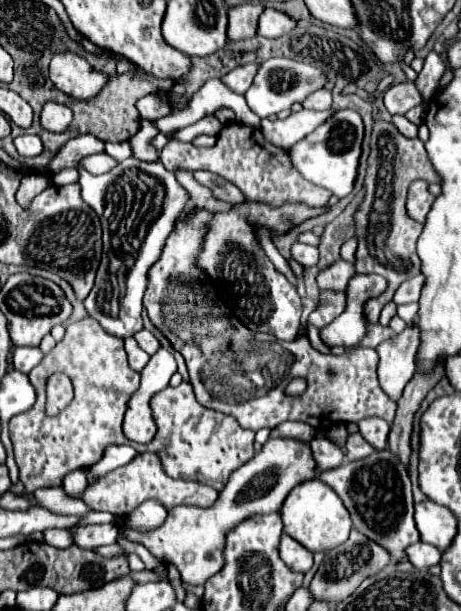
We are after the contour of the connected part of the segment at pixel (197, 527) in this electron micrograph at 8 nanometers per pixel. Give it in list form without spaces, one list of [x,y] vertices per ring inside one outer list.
[[[268,440],[252,460],[232,472],[226,486],[218,492],[218,498],[208,508],[198,506],[174,506],[168,512],[168,518],[154,530],[136,530],[124,526],[124,536],[130,542],[138,542],[148,548],[158,560],[174,564],[182,576],[182,582],[190,586],[202,586],[214,574],[224,568],[224,540],[226,534],[236,528],[236,524],[246,518],[280,512],[286,494],[300,482],[314,478],[312,454],[304,442],[292,440]]]

